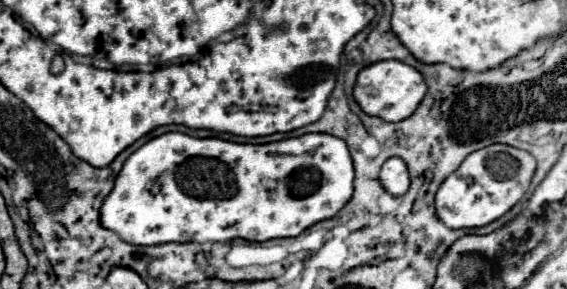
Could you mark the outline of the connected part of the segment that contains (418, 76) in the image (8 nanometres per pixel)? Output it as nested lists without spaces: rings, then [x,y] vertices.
[[[378,61],[360,71],[354,89],[356,103],[368,113],[384,121],[402,121],[410,117],[426,95],[426,81],[420,71],[402,61]]]

